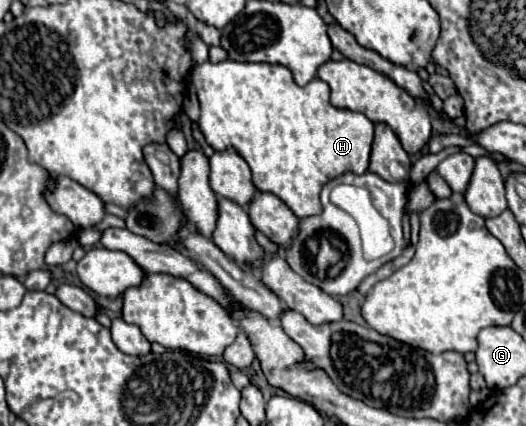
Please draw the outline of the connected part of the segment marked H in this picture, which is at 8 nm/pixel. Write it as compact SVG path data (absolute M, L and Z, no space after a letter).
M224 60L220 64L204 62L200 66L194 66L188 74L188 86L194 86L200 100L198 128L204 134L206 142L214 150L232 146L232 150L236 150L236 154L248 162L254 186L258 190L276 194L298 218L322 212L318 196L328 180L344 172L364 174L368 170L374 124L360 112L340 110L332 106L330 88L320 78L314 78L302 88L294 82L286 66Z

